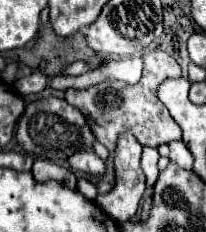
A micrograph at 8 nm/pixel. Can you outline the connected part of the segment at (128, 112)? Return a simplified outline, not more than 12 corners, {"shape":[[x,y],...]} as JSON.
{"shape":[[164,51],[144,55],[136,85],[102,81],[66,89],[100,143],[132,133],[158,147],[182,137],[158,99],[180,77]]}

